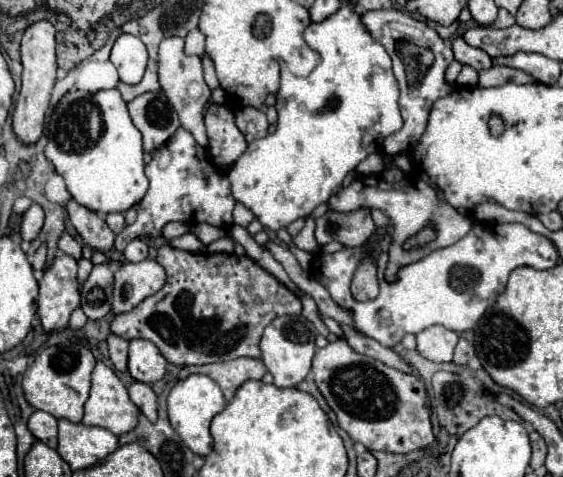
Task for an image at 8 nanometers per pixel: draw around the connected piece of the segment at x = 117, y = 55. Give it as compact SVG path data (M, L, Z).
M120 35L114 43L114 47L112 47L110 61L118 69L120 81L134 85L134 83L140 83L140 79L144 75L146 61L148 61L148 51L138 37Z

